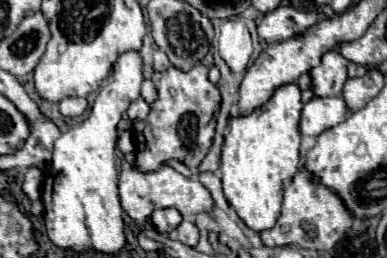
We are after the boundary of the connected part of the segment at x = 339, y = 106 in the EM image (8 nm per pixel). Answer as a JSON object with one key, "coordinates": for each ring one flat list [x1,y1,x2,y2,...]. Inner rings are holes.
{"coordinates":[[313,97,305,107,301,109,301,121,299,131,301,135,321,135,325,129,331,129,333,125,339,125,345,121,349,109,341,97]]}

